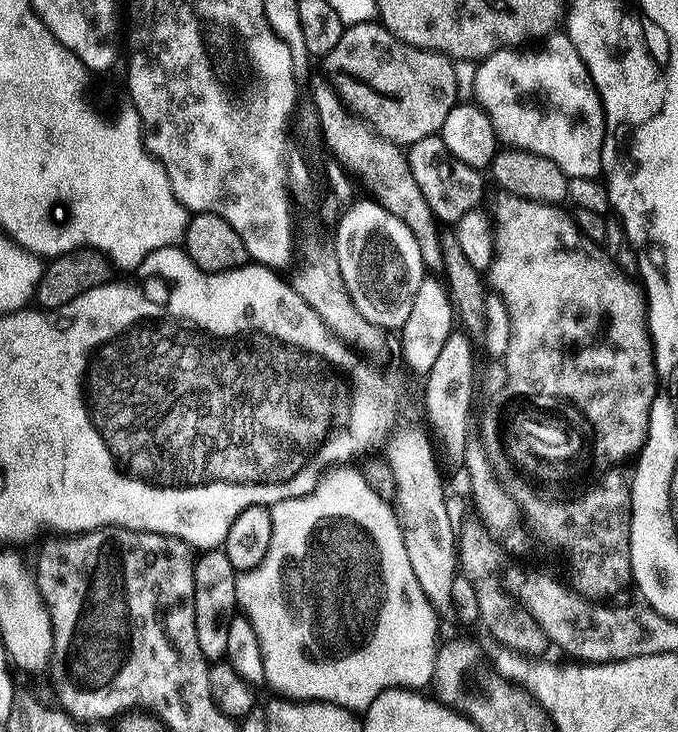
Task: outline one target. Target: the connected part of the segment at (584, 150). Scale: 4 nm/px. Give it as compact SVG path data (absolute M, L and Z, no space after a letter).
M553 34L539 46L503 48L490 54L476 65L472 96L490 114L501 145L550 158L569 178L601 175L604 107L568 35Z

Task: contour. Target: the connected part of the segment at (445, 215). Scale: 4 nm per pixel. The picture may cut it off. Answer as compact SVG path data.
M439 134L418 138L413 144L407 145L406 155L410 174L414 174L414 182L418 182L418 190L422 190L426 206L430 206L432 215L441 225L454 226L462 214L470 214L481 207L485 173L474 166L466 166L466 162L458 162L458 158L446 150L446 142L442 142Z

